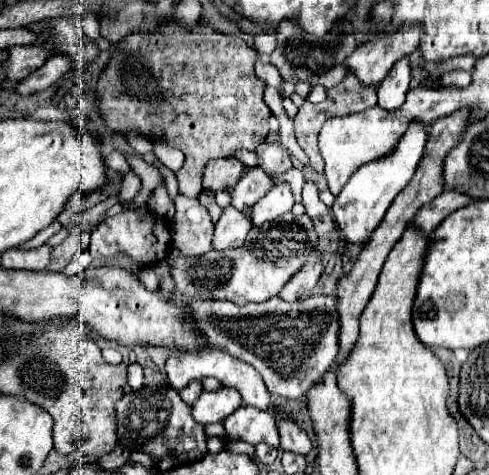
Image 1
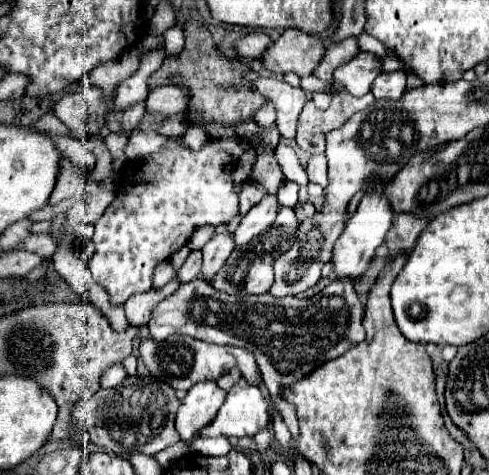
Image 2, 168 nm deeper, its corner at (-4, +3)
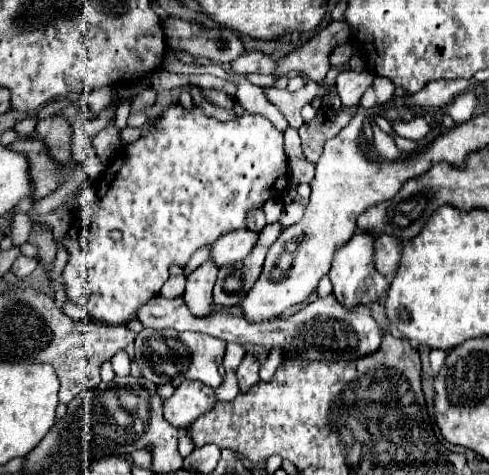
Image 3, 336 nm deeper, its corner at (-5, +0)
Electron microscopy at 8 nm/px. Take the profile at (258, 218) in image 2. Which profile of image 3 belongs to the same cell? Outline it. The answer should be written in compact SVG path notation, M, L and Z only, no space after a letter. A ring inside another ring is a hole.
M250 229L226 233L212 243L210 259L212 259L212 263L216 263L216 267L242 261L256 245L256 239L258 239L258 235Z

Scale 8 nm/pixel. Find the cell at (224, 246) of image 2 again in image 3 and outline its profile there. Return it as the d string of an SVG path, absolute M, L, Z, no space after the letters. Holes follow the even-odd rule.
M206 261L188 277L186 291L182 297L194 317L206 317L212 311L212 287L216 283L216 275L218 267Z

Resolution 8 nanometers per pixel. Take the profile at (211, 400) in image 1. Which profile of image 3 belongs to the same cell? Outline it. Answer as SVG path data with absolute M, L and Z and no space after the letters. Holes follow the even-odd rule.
M198 381L180 383L172 397L164 399L164 419L178 429L188 427L196 417L210 411L216 403L212 387Z

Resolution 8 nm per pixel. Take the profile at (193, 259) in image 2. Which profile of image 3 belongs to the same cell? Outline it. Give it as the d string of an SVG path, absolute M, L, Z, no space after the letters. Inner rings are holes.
M184 275L170 277L170 279L162 285L160 295L162 295L162 297L168 297L168 299L180 297L180 295L182 295L182 291L184 291L184 285L186 285L186 277L184 277Z

